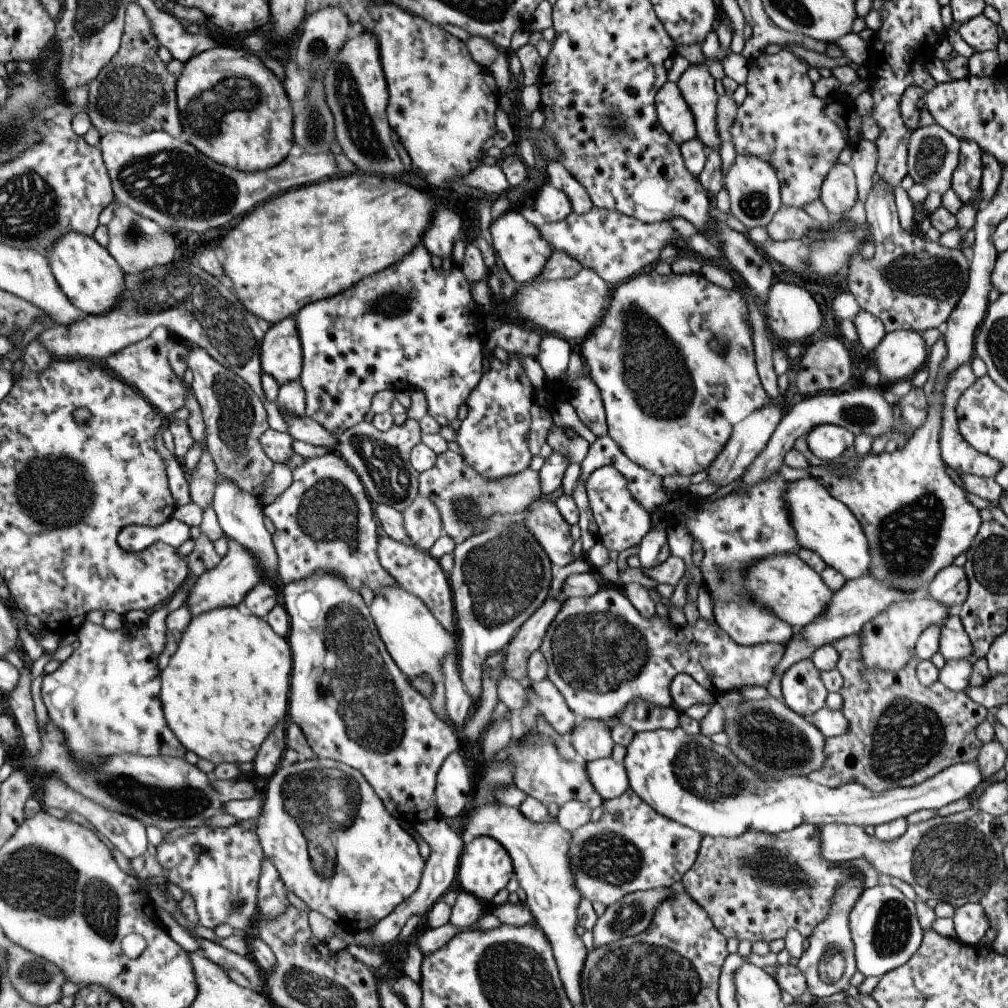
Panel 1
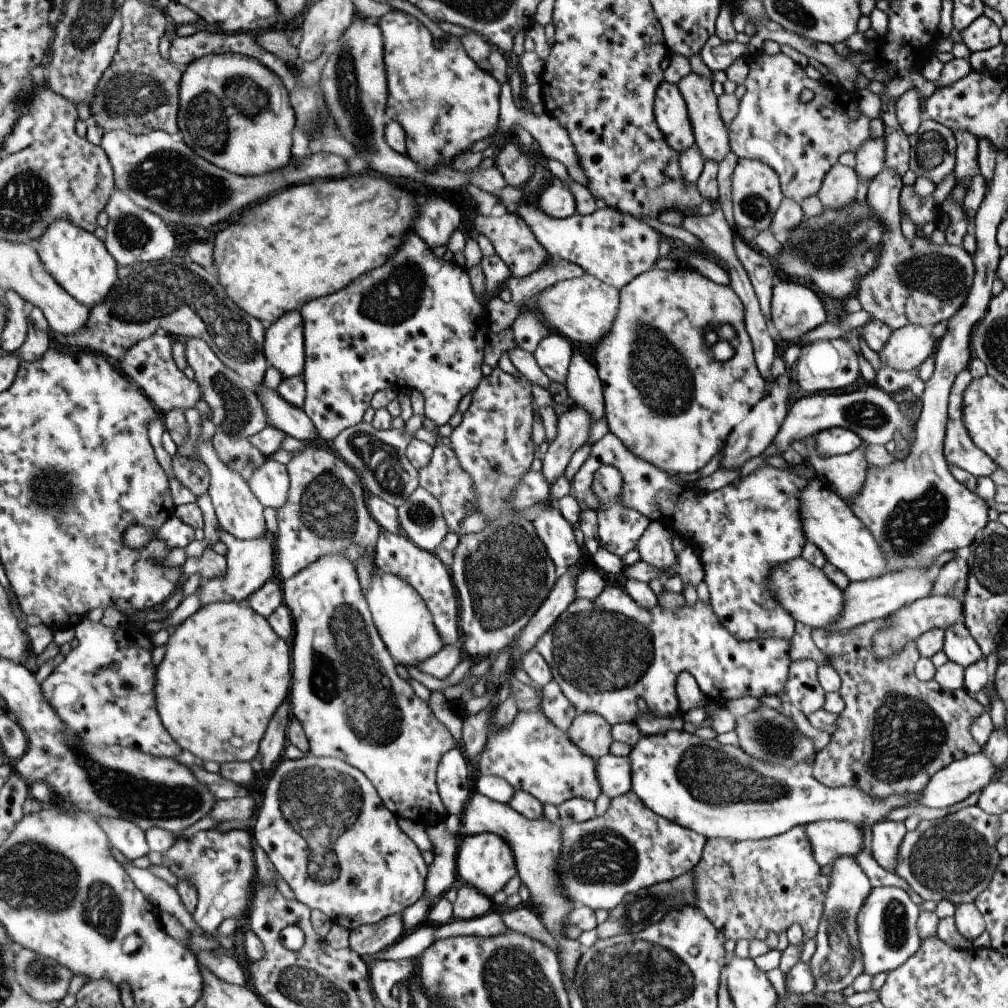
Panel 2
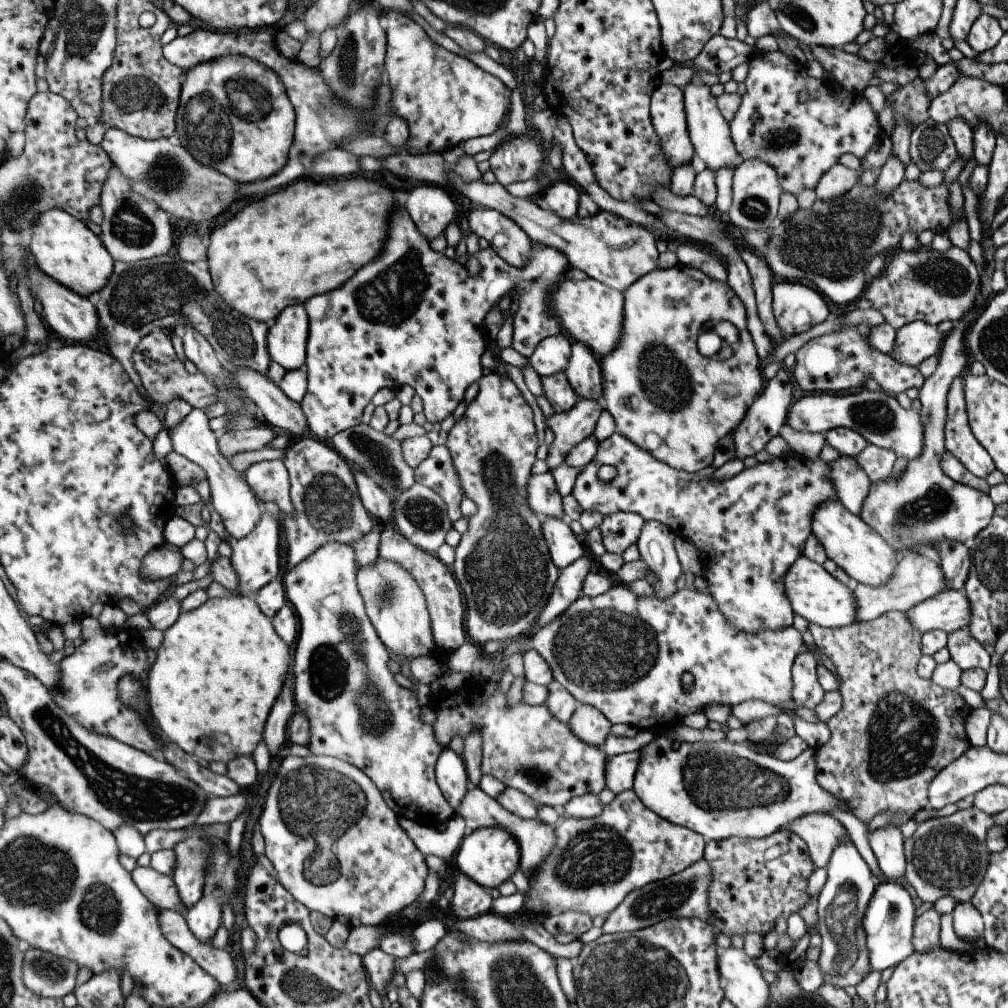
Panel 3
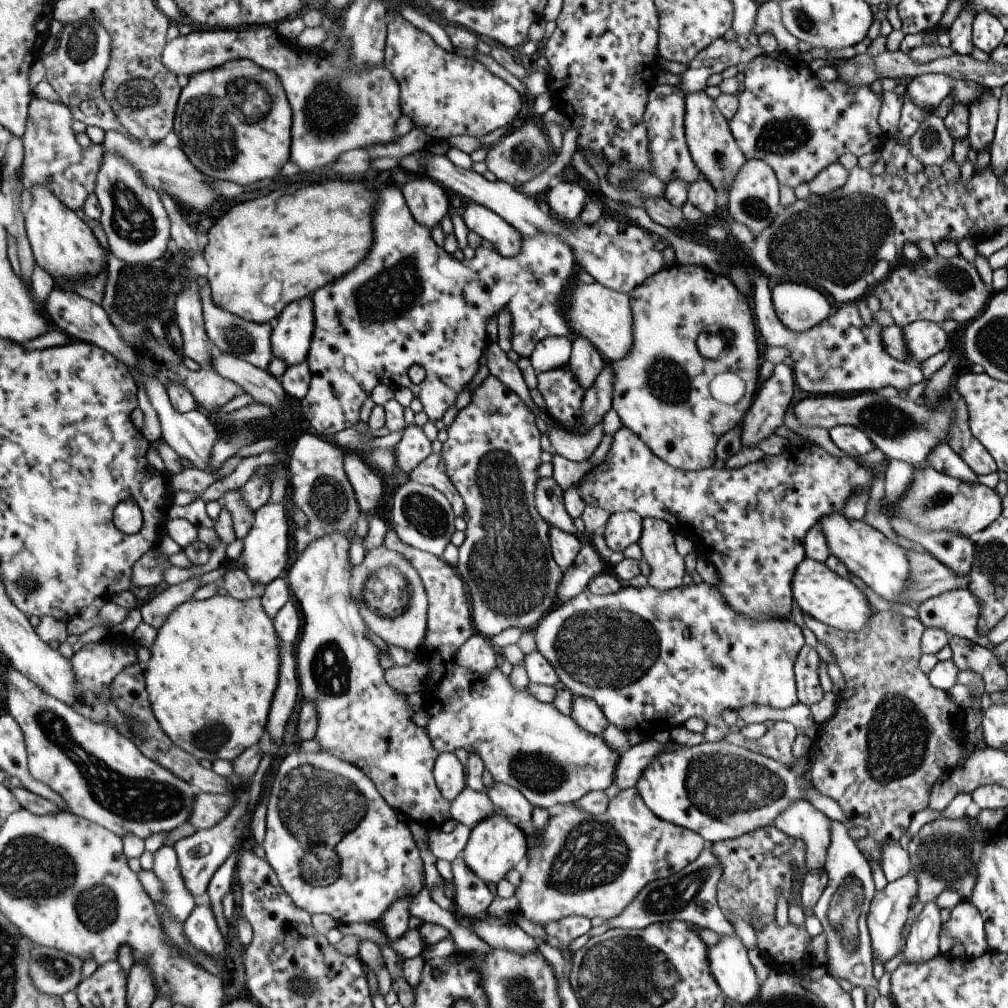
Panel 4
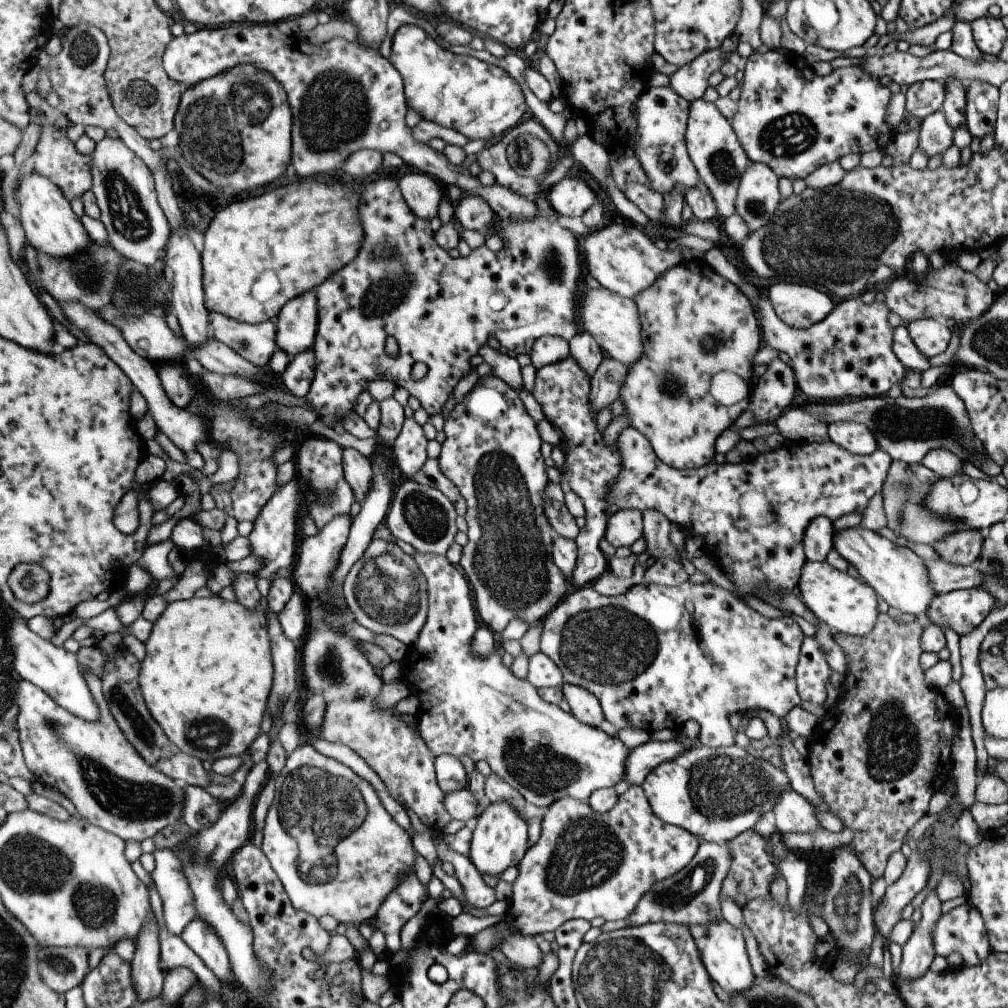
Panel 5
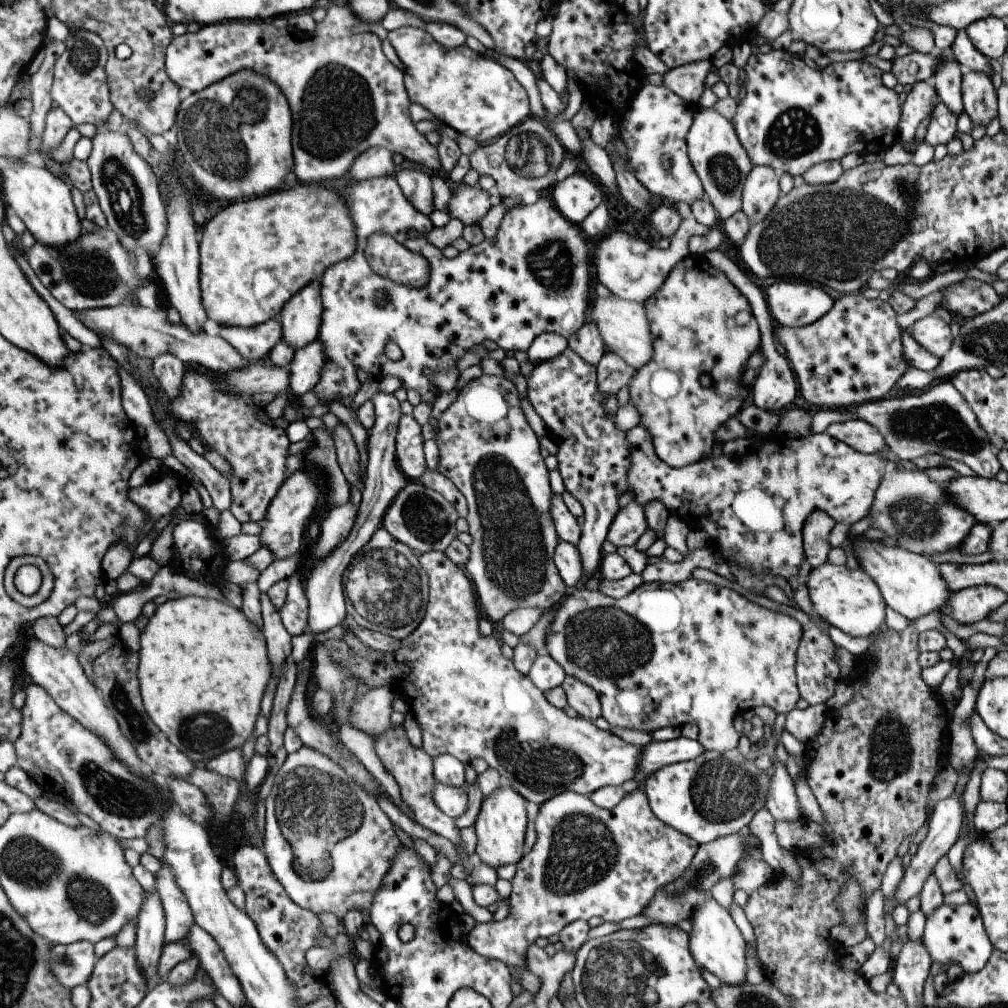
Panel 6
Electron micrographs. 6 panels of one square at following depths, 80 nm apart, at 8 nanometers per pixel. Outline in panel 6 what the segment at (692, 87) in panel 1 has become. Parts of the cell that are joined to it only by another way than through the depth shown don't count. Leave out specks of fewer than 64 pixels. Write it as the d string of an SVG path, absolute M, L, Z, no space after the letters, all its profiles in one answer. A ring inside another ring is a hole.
M697 106L689 130L685 135L685 142L689 162L697 178L701 181L704 194L707 195L711 206L716 210L716 214L719 218L723 220L729 218L734 212L740 210L740 194L744 180L753 166L745 149L739 144L731 122L723 118L713 107L700 109L699 106Z

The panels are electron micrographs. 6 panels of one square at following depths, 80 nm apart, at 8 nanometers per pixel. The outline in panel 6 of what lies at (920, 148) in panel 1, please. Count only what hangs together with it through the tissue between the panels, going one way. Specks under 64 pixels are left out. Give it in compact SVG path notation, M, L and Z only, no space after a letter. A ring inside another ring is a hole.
M941 102L929 114L929 123L923 137L923 142L929 146L946 144L956 132L956 116Z

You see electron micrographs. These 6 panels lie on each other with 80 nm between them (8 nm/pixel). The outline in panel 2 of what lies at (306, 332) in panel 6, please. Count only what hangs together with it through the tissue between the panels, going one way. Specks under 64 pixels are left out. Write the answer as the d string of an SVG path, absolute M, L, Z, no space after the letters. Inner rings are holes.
M298 311L282 314L266 330L265 356L283 379L300 376L304 365L302 344L302 322Z

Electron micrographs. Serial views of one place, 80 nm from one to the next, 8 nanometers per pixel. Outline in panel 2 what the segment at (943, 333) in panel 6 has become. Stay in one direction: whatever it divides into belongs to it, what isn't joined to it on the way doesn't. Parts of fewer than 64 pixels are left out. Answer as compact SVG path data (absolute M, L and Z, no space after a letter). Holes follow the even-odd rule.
M905 325L891 331L884 345L880 348L881 364L887 365L896 371L915 371L924 363L925 359L933 357L937 341L931 338L930 331L930 327L917 325Z

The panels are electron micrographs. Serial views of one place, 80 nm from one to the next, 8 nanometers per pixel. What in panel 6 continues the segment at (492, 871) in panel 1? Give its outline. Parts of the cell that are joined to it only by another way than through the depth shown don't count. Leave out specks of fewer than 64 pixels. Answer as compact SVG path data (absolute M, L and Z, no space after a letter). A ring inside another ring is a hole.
M503 784L488 797L484 797L473 824L476 836L475 862L483 862L495 870L503 865L515 865L519 859L523 858L524 834L527 824L524 801L520 794Z

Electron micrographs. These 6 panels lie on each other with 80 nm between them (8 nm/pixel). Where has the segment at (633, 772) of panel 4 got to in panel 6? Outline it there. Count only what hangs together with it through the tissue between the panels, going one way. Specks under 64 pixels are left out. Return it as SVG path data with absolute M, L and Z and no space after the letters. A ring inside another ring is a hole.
M677 737L668 741L649 741L642 746L642 757L635 767L634 781L641 786L643 780L659 767L691 760L698 757L704 748L697 739Z

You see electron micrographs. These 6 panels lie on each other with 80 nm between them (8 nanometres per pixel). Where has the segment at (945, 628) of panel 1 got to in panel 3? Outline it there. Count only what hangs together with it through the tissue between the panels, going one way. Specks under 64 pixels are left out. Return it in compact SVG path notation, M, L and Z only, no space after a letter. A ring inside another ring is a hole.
M965 629L946 633L946 646L950 659L964 671L965 669L982 668L985 672L990 663L990 656L983 645L975 640Z

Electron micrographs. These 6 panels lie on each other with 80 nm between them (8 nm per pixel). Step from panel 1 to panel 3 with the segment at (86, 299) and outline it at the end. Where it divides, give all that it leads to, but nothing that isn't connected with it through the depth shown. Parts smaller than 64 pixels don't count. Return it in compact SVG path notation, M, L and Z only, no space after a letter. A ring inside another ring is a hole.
M51 209L34 224L30 236L28 247L34 252L37 264L57 282L82 297L93 299L110 284L115 260L100 236L93 234L82 220L67 211Z

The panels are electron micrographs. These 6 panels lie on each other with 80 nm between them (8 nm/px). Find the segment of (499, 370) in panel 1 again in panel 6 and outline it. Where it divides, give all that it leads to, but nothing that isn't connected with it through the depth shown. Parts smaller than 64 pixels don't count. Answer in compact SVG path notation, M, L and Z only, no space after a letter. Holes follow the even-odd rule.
M481 374L477 378L470 380L467 384L459 386L455 402L452 402L442 412L439 419L436 420L435 428L435 437L433 440L437 443L439 457L436 471L440 472L445 478L448 478L466 500L468 513L465 519L468 524L467 533L471 537L471 542L466 546L468 559L465 561L463 571L472 582L477 608L481 611L480 614L486 616L491 622L501 622L503 616L511 612L511 610L515 610L515 608L542 608L548 610L551 607L557 606L568 593L568 589L563 584L552 559L555 545L559 540L549 512L552 492L547 478L548 470L543 465L544 458L539 455L538 437L526 421L524 412L521 410L520 398L517 391L515 391L513 383L503 378L503 376Z

